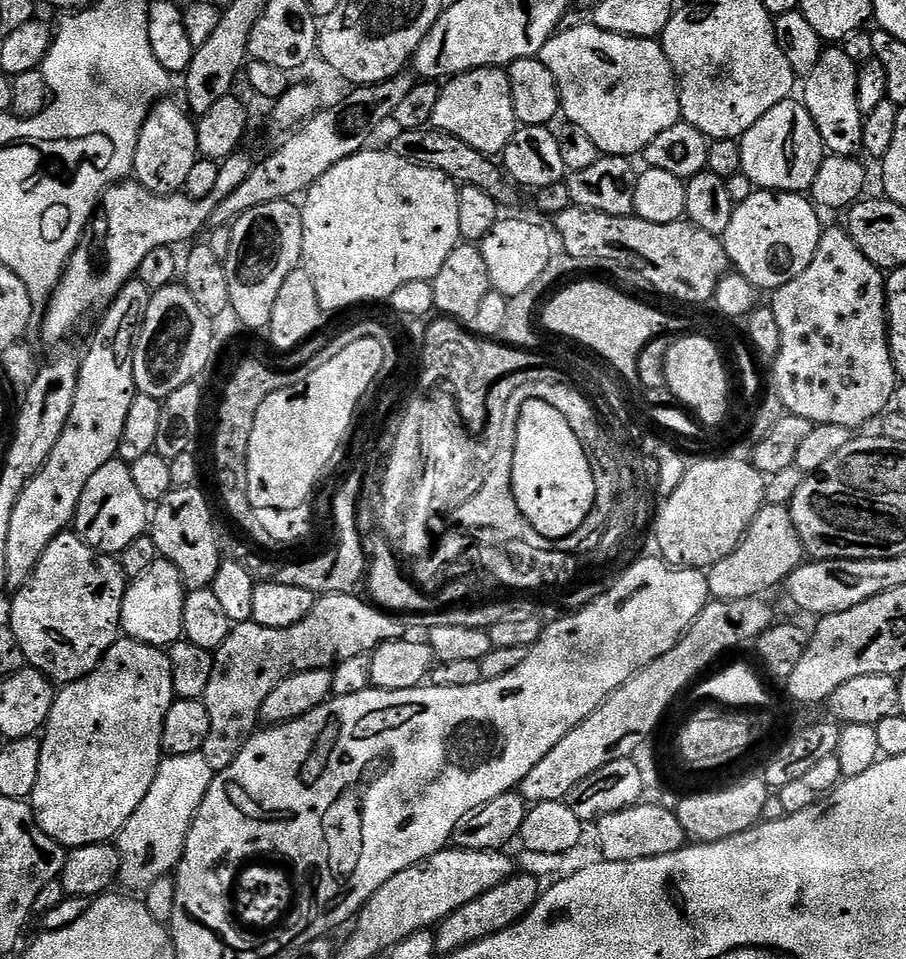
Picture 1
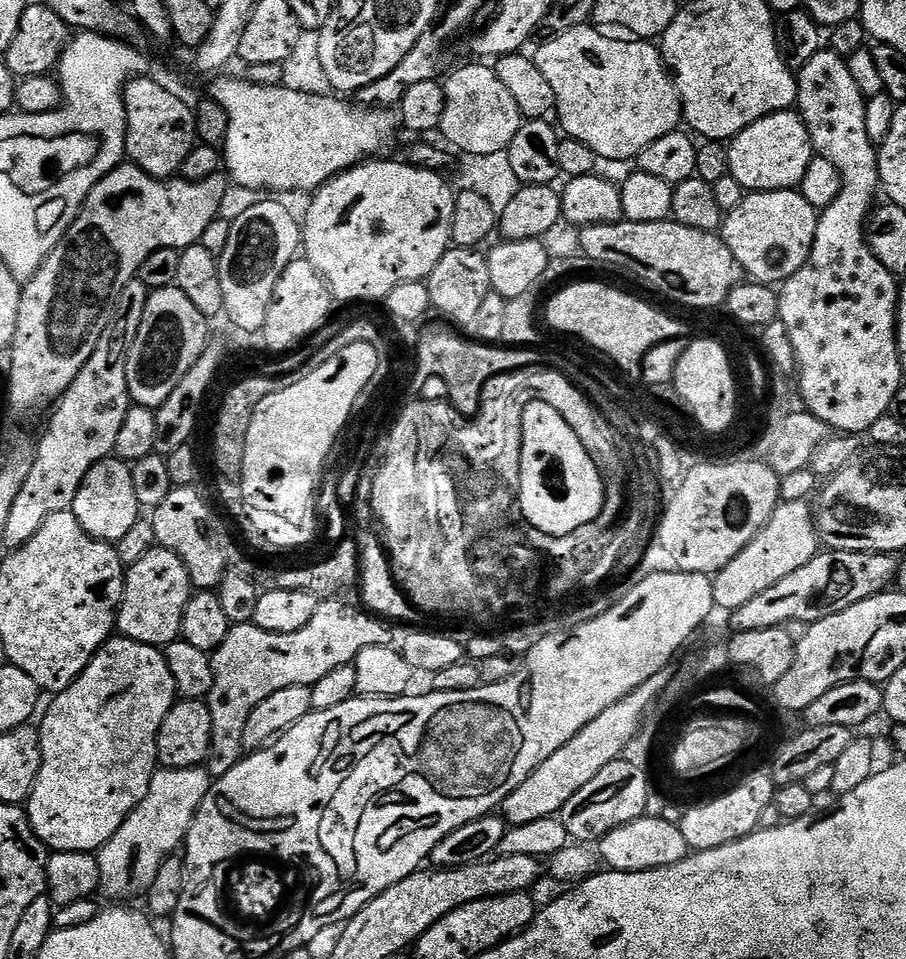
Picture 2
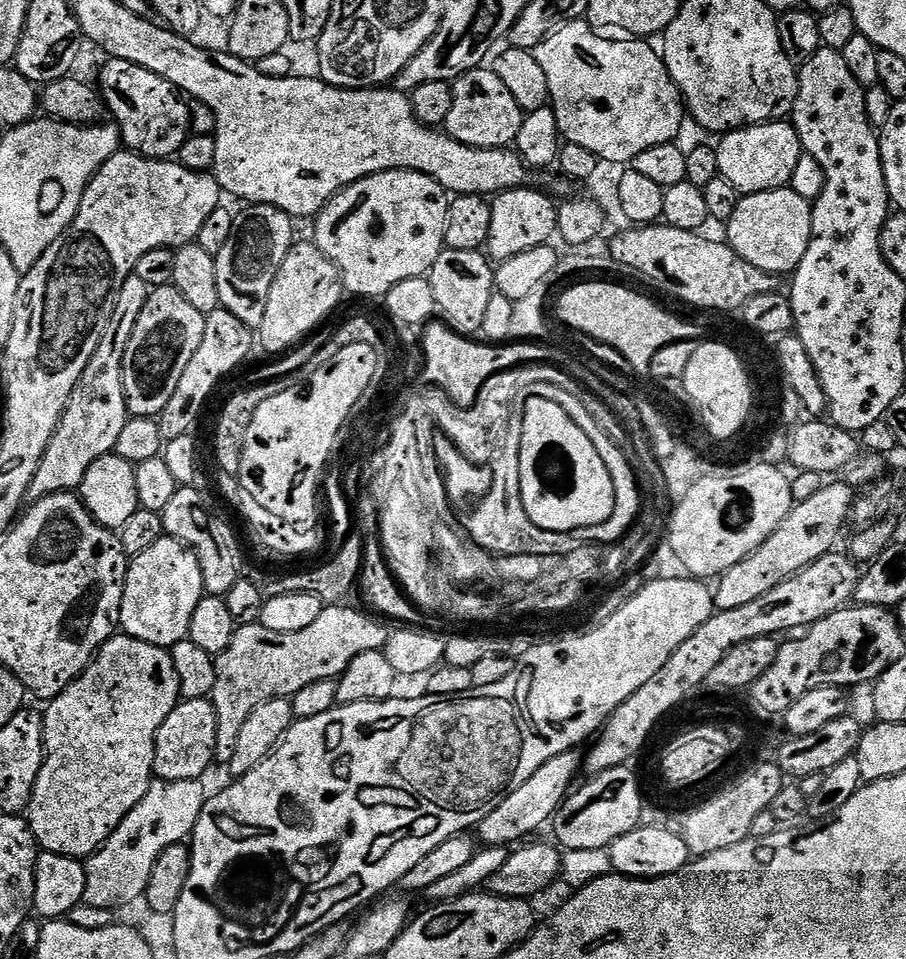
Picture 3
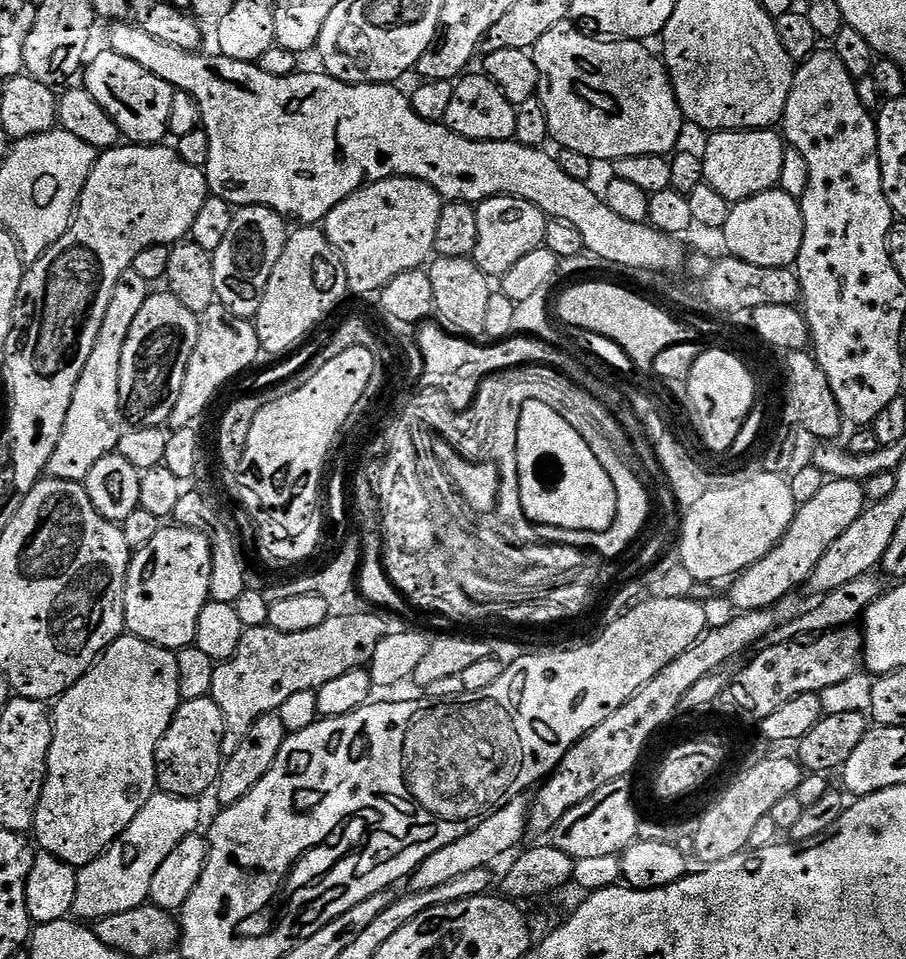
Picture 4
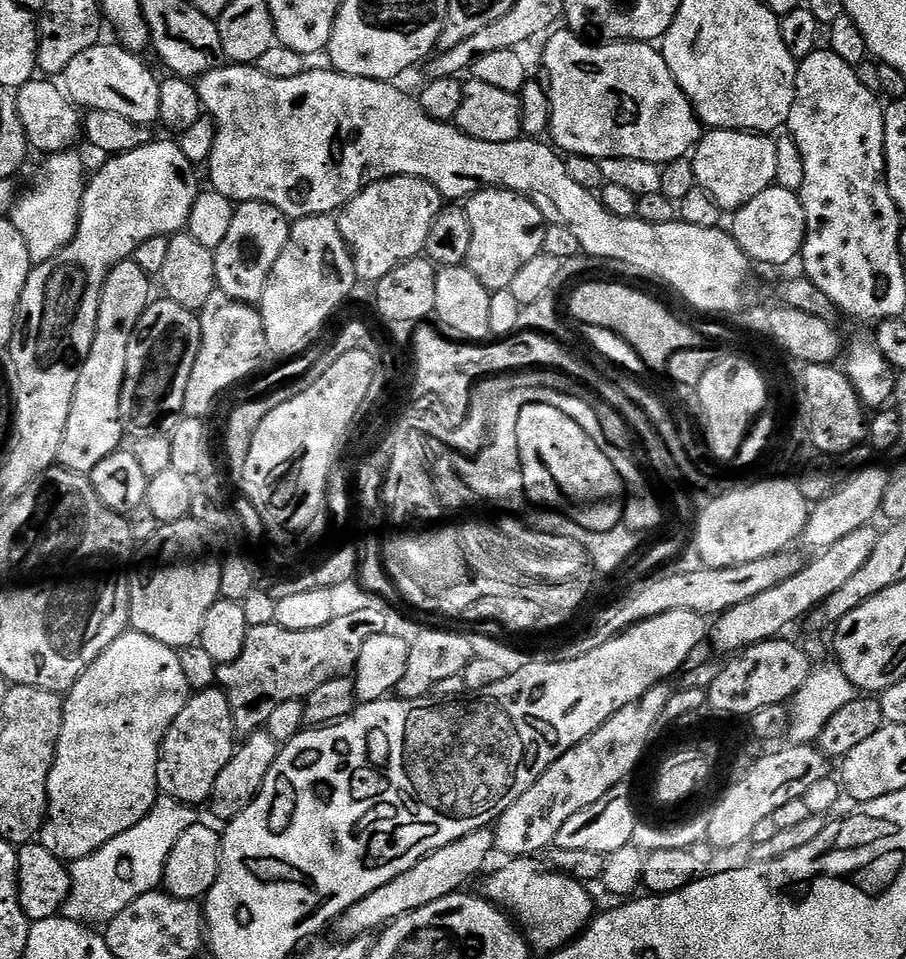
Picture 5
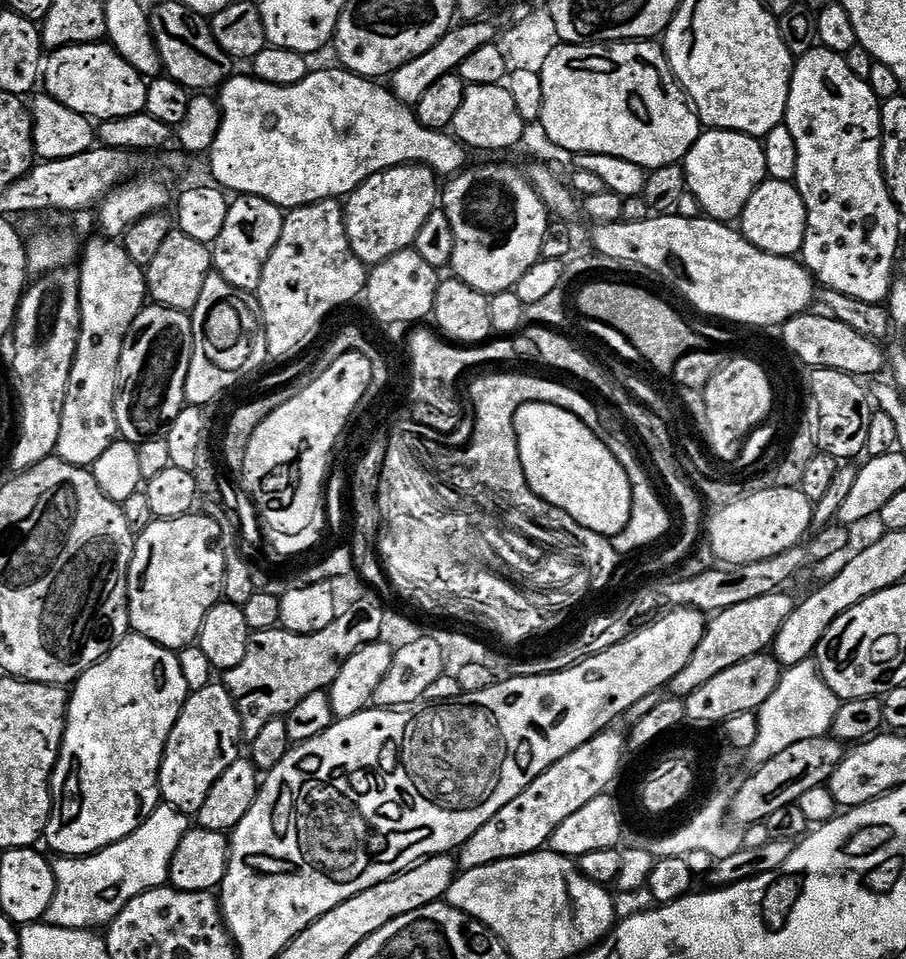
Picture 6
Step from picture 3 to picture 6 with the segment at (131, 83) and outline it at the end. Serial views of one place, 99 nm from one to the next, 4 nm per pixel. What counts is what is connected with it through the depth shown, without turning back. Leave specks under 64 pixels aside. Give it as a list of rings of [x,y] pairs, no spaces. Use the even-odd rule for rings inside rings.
[[[108,42],[71,44],[55,49],[42,68],[42,88],[62,106],[70,106],[74,114],[82,114],[93,122],[117,120],[144,111],[148,80],[122,58]]]

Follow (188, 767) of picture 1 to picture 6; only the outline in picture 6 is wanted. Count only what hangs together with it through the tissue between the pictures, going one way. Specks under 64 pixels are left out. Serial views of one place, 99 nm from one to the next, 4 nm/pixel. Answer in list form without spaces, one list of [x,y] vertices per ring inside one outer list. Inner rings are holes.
[[[161,803],[152,817],[122,842],[112,844],[92,856],[53,859],[56,893],[54,902],[50,902],[47,923],[59,928],[100,930],[111,924],[115,916],[134,898],[152,888],[165,887],[170,880],[168,871],[174,850],[178,850],[178,842],[182,842],[190,830],[188,820],[185,813]]]

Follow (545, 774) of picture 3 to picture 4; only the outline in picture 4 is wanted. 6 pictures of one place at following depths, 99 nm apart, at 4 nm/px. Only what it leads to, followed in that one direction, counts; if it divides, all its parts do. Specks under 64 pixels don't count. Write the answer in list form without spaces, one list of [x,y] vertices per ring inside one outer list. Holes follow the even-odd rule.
[[[522,795],[514,798],[502,810],[490,814],[490,818],[486,818],[486,822],[474,826],[474,830],[467,832],[462,838],[442,846],[442,850],[427,856],[410,877],[411,891],[434,890],[434,886],[444,886],[446,882],[450,882],[453,878],[459,878],[461,874],[470,874],[470,870],[495,865],[494,862],[499,856],[504,856],[511,848],[518,847],[520,839],[526,836],[529,815],[529,797]]]

